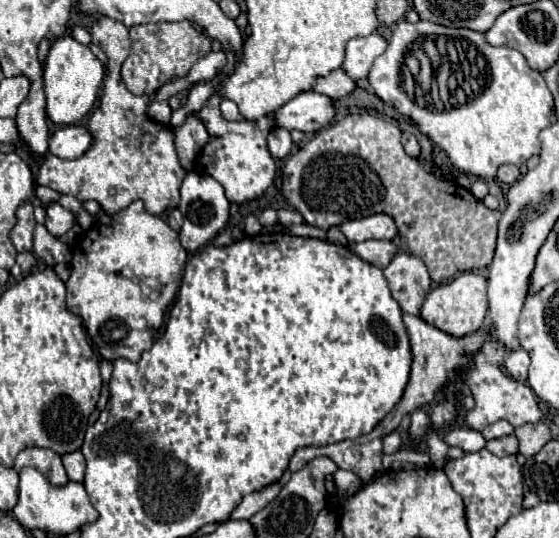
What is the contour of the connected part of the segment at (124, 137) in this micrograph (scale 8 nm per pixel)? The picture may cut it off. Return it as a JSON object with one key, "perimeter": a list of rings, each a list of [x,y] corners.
{"perimeter":[[[103,16],[93,24],[91,38],[109,58],[109,74],[105,76],[101,102],[89,116],[89,132],[95,138],[93,146],[77,160],[47,156],[37,172],[37,184],[75,196],[81,202],[97,200],[107,214],[117,214],[133,200],[143,200],[149,214],[161,216],[169,206],[179,206],[179,188],[185,176],[171,128],[157,124],[147,116],[149,96],[135,96],[121,82],[119,70],[129,56],[129,28]]]}

